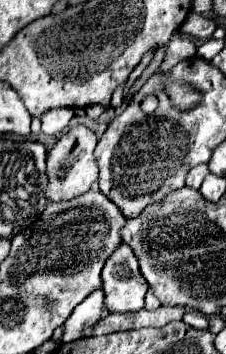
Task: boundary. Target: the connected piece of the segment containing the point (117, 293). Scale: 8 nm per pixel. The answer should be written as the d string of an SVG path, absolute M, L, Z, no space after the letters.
M121 243L115 253L107 259L103 273L105 307L109 311L139 311L147 293L147 281L139 271L137 257L127 243Z

